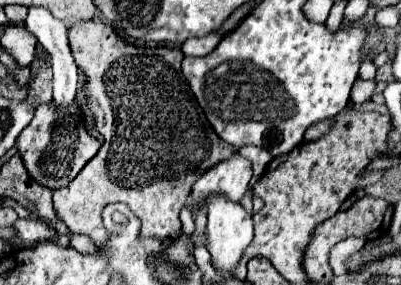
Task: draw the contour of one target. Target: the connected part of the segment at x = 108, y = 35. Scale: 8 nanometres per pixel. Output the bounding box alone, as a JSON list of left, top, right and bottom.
[53,20,235,244]

